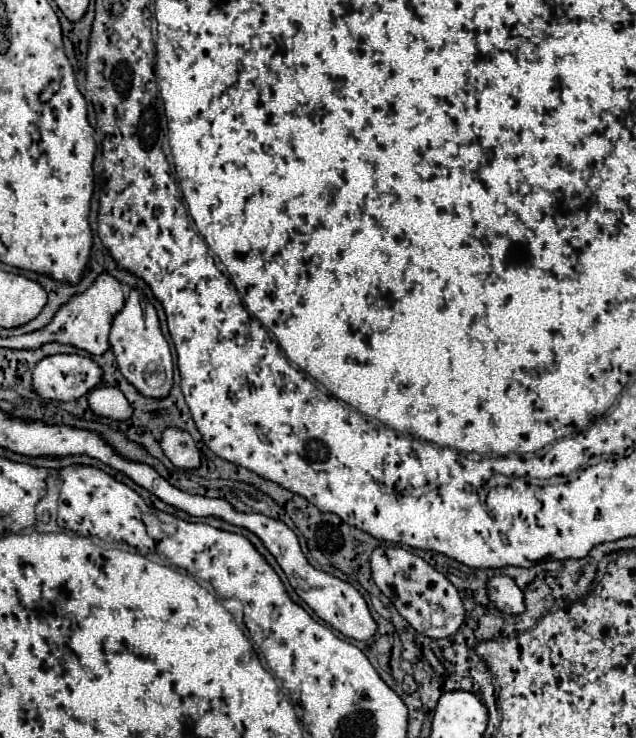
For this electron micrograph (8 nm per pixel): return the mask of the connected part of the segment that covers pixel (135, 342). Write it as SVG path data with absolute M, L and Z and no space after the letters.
M132 288L122 310L114 316L110 328L110 346L124 378L136 386L138 392L152 398L164 398L172 388L172 354L168 340L160 330L160 320L152 302L142 294L140 288Z

